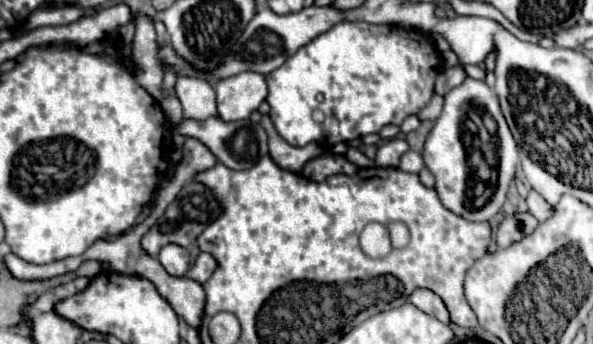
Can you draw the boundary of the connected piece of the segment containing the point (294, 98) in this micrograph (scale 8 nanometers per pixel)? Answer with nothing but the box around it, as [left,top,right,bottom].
[266,22,442,148]

